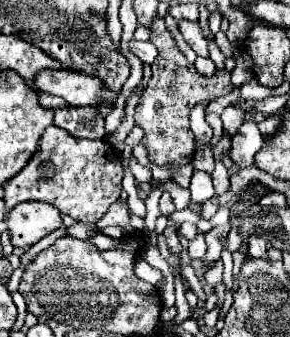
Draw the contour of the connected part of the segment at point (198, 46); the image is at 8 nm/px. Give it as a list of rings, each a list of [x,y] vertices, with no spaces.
[[[179,19],[179,31],[183,35],[183,39],[187,41],[187,45],[201,57],[209,57],[207,51],[207,43],[203,39],[203,31],[199,27],[197,21],[189,21],[189,19]]]

